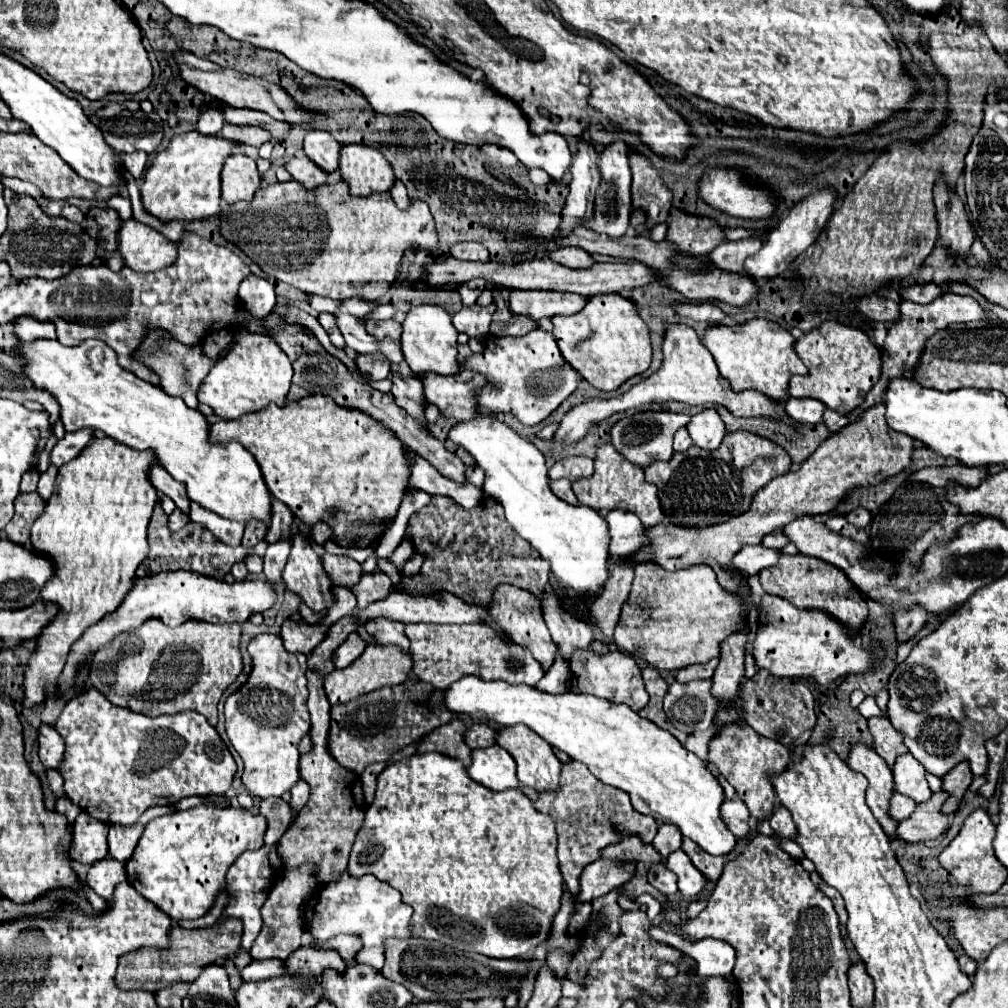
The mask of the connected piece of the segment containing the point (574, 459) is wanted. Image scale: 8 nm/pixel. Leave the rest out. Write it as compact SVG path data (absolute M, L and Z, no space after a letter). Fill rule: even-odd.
M569 456L559 462L555 462L549 470L549 478L567 478L571 482L579 478L589 478L593 474L593 460L591 458L581 458L581 456Z

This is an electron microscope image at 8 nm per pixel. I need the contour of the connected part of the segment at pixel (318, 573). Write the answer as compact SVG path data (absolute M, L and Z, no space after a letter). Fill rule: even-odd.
M301 534L293 538L291 556L283 570L283 582L289 590L301 596L315 614L327 614L333 604L331 580L321 566L321 558Z

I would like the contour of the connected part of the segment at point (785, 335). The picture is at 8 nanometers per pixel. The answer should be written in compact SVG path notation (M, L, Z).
M753 318L753 320L747 320L743 324L717 324L717 326L709 326L705 330L703 340L701 340L701 344L713 354L721 376L725 380L729 380L733 392L743 392L743 390L753 388L753 390L759 390L763 394L769 394L769 398L773 398L777 402L785 400L787 384L789 384L789 378L793 374L807 374L807 366L795 354L793 342L795 342L795 338L785 328L781 328L777 322L771 322L771 320L765 320L765 318Z

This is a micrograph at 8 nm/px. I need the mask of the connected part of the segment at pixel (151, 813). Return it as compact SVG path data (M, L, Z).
M151 806L149 810L145 810L145 814L141 814L141 818L129 826L109 826L109 834L107 837L109 855L111 858L119 862L127 862L133 854L133 848L137 846L137 840L145 828L145 824L157 816L163 814L171 814L173 808L171 806Z

